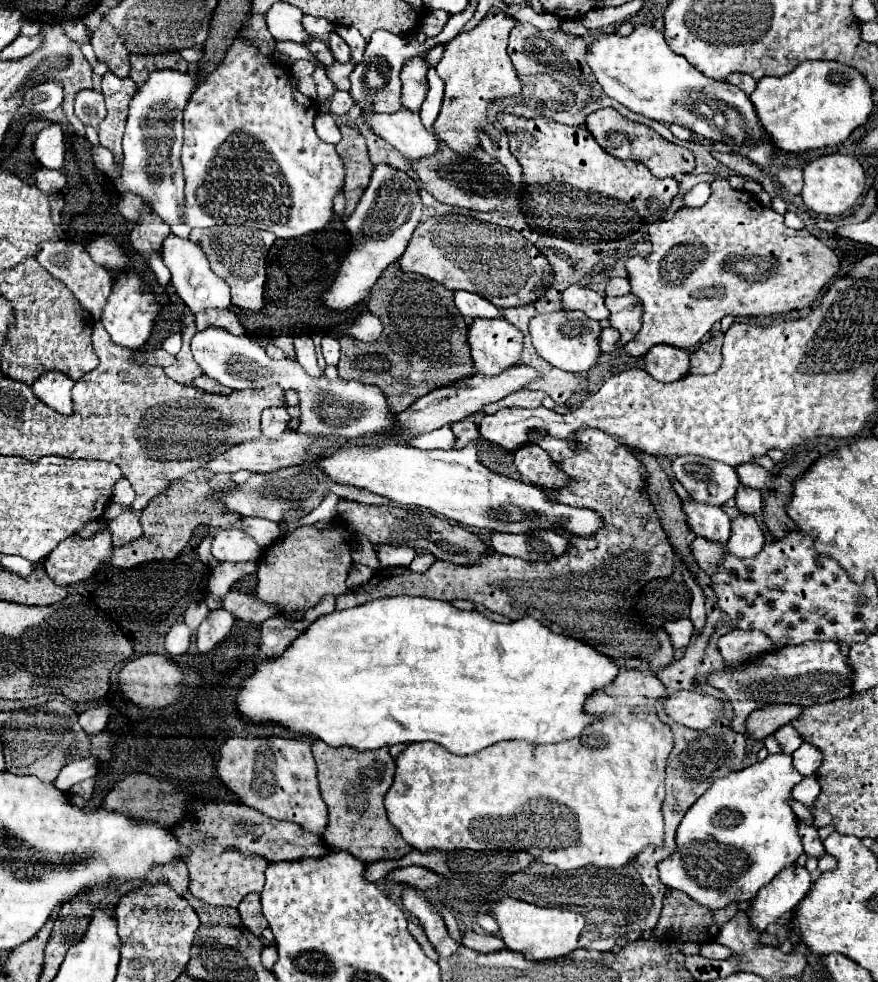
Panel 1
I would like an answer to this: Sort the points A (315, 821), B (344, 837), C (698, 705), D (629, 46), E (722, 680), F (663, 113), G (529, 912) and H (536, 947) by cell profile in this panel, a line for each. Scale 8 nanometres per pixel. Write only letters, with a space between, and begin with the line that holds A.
A
B
C
D F
E
G H

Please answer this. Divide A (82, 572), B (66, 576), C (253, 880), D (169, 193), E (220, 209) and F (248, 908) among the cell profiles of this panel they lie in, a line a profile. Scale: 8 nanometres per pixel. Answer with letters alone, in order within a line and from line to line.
A B
C
D
E
F

